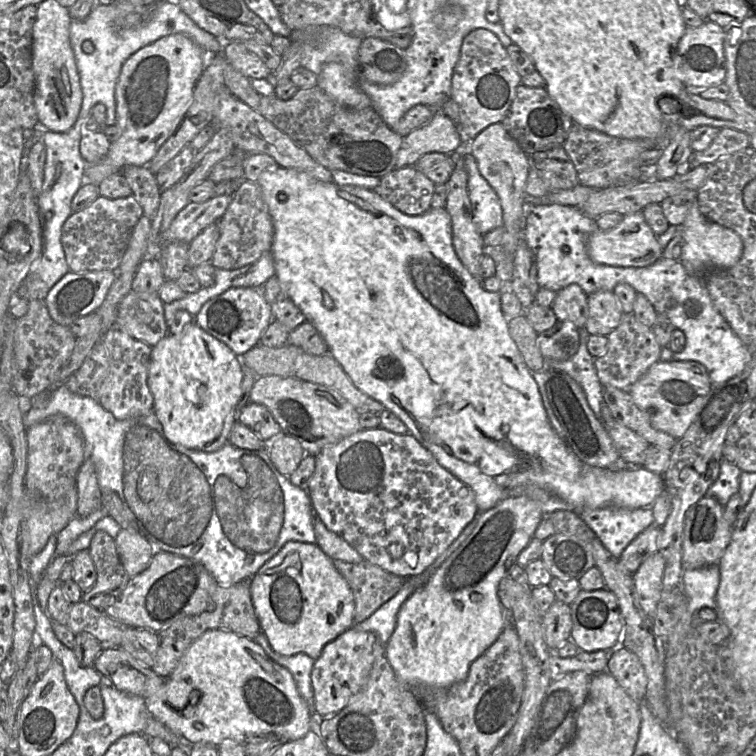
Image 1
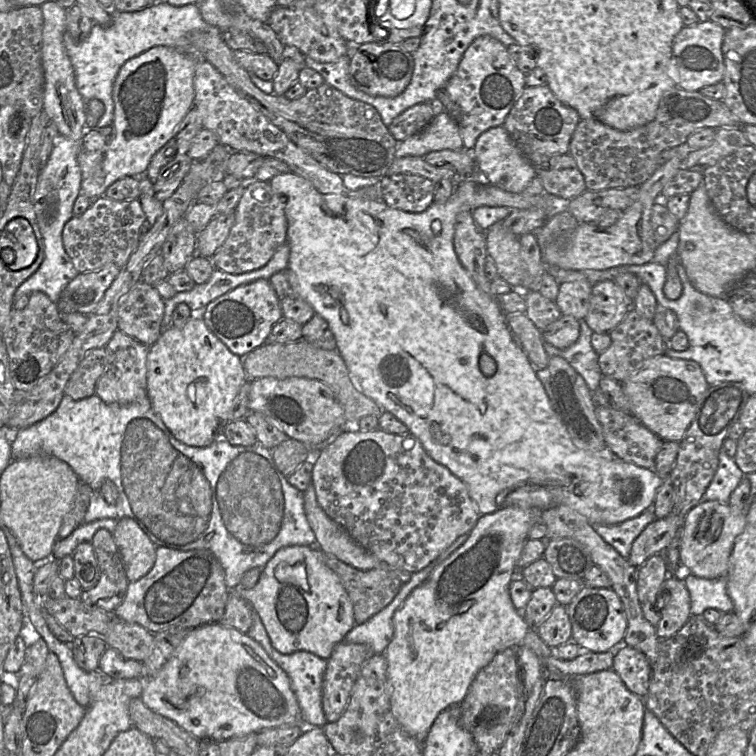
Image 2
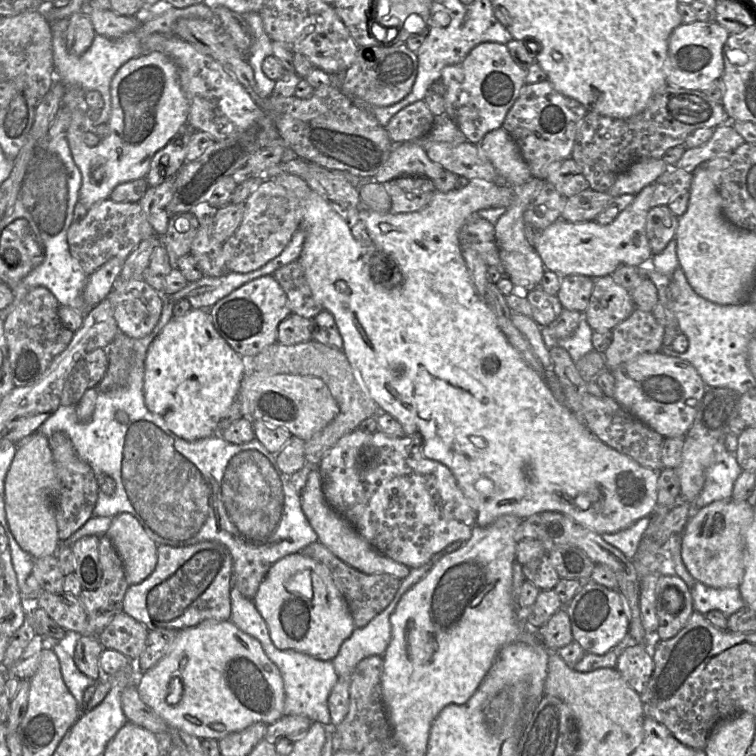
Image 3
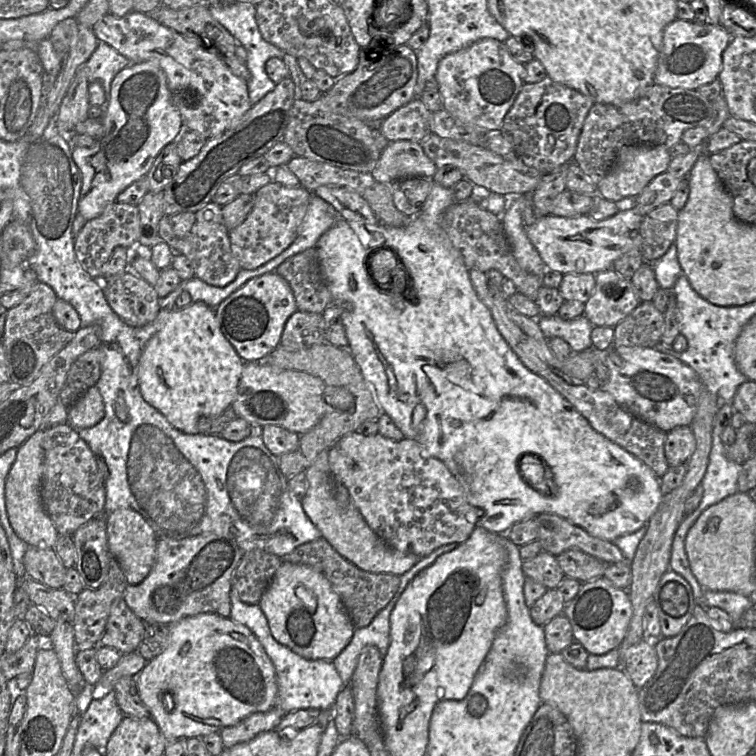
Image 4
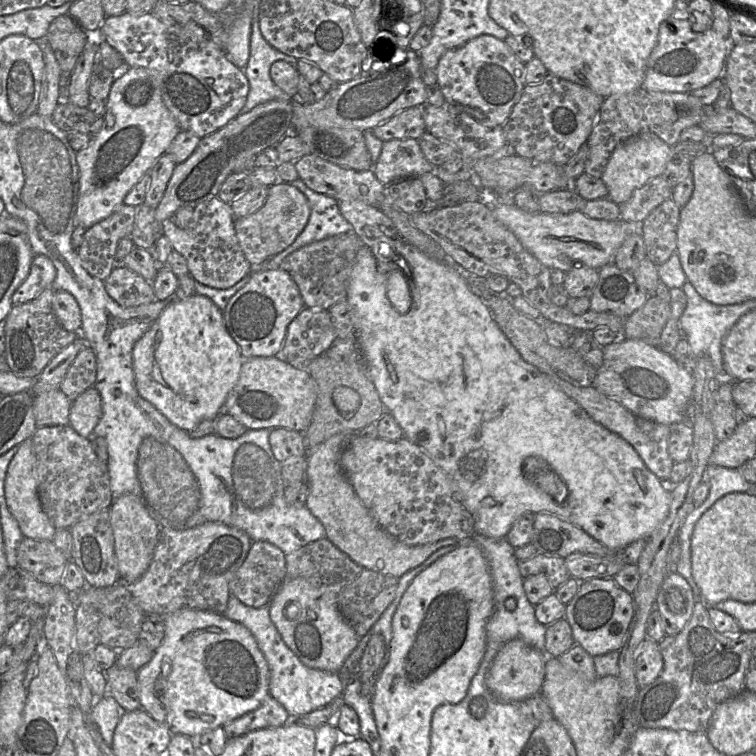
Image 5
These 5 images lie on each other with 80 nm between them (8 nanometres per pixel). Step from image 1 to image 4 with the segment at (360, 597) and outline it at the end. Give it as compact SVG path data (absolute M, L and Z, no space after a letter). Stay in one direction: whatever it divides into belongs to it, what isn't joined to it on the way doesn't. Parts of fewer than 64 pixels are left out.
M322 537L298 546L282 559L283 561L310 566L321 572L340 596L355 628L368 626L378 612L384 609L394 597L400 585L400 576L364 571L341 556Z

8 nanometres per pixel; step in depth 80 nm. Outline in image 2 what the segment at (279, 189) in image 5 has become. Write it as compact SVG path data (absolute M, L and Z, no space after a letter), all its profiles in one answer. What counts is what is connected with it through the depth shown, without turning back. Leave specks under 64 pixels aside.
M247 181L244 193L235 207L235 222L216 253L211 257L215 268L226 273L241 274L263 267L278 248L286 243L288 222L286 197L276 194L269 181Z

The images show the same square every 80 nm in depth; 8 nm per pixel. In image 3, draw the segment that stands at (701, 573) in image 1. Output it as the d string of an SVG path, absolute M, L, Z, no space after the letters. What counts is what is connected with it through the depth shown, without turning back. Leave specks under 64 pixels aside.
M695 581L690 591L693 610L704 615L710 610L719 610L729 617L745 606L738 588L713 588Z

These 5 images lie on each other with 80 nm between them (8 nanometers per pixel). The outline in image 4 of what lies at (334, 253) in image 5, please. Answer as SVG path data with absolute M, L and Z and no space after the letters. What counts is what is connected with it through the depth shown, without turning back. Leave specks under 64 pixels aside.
M315 247L288 258L275 271L289 283L298 311L322 314L333 304Z

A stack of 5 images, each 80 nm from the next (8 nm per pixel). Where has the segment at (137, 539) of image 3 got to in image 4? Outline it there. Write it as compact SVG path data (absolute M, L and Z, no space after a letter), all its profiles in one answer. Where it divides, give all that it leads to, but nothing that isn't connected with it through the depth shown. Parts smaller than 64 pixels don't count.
M118 509L105 514L109 551L117 559L127 583L137 585L149 575L155 564L158 538L144 518L132 509Z

